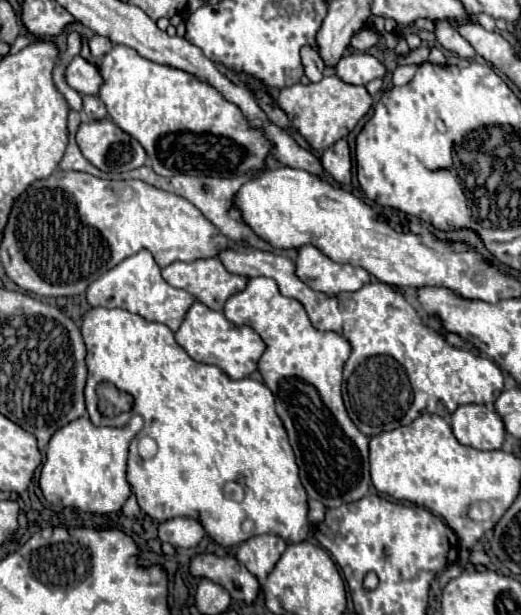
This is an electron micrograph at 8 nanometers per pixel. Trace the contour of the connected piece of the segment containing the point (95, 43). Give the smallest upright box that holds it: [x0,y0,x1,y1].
[87,35,113,59]

